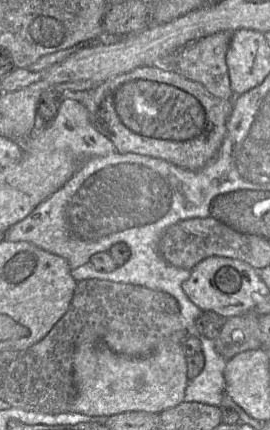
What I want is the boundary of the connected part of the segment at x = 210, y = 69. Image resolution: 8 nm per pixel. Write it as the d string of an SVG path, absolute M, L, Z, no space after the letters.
M234 31L217 32L182 47L174 71L202 84L220 99L236 96L229 82L226 54Z

